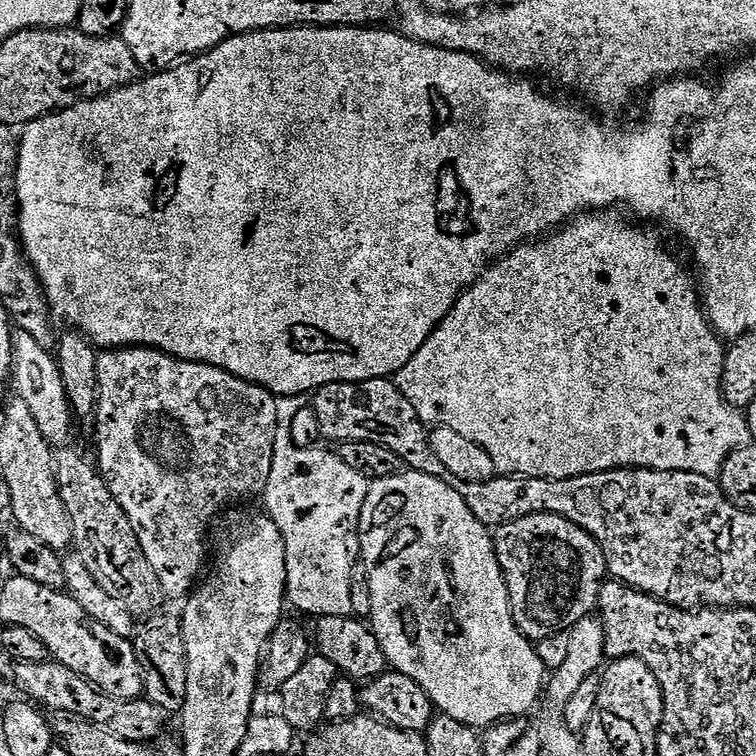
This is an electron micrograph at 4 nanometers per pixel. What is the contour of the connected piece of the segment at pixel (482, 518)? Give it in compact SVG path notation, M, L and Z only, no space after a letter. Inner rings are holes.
M497 475L486 484L474 484L463 489L462 495L468 501L468 509L489 530L500 528L515 520L521 520L534 514L554 514L571 519L572 487L570 480L539 480L523 476Z

